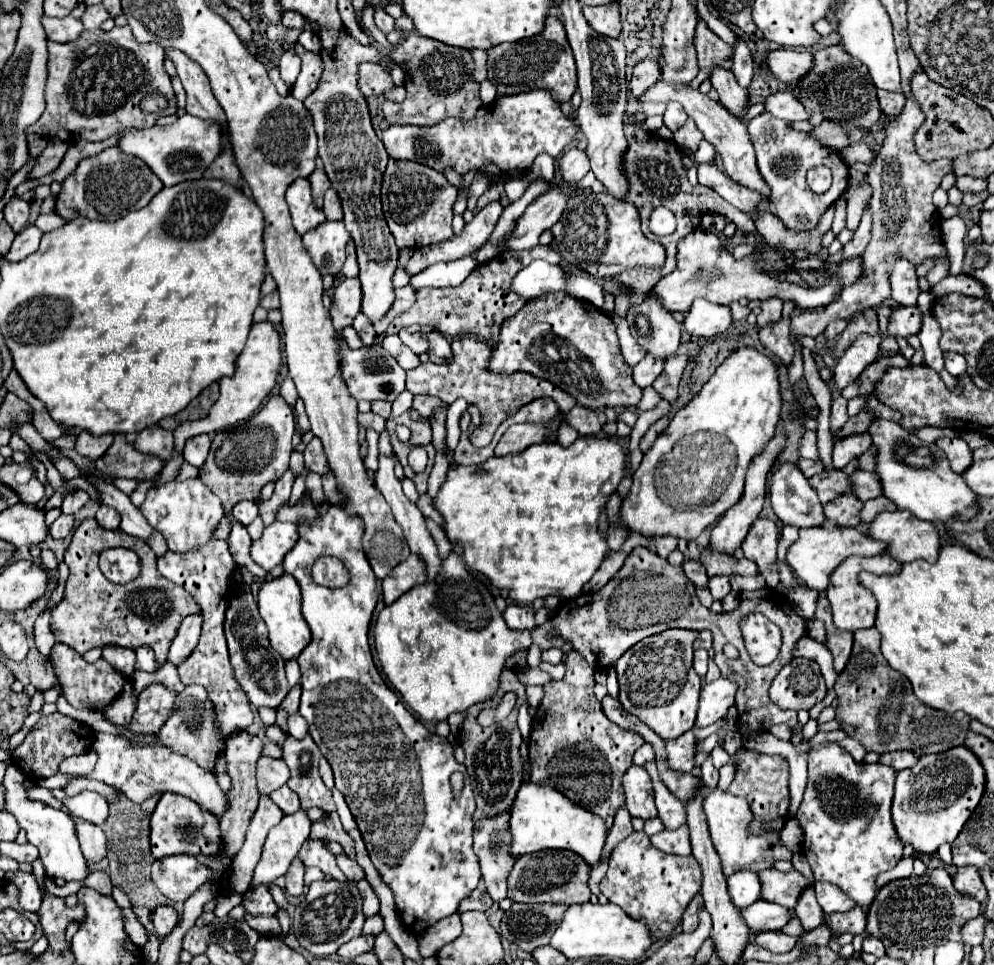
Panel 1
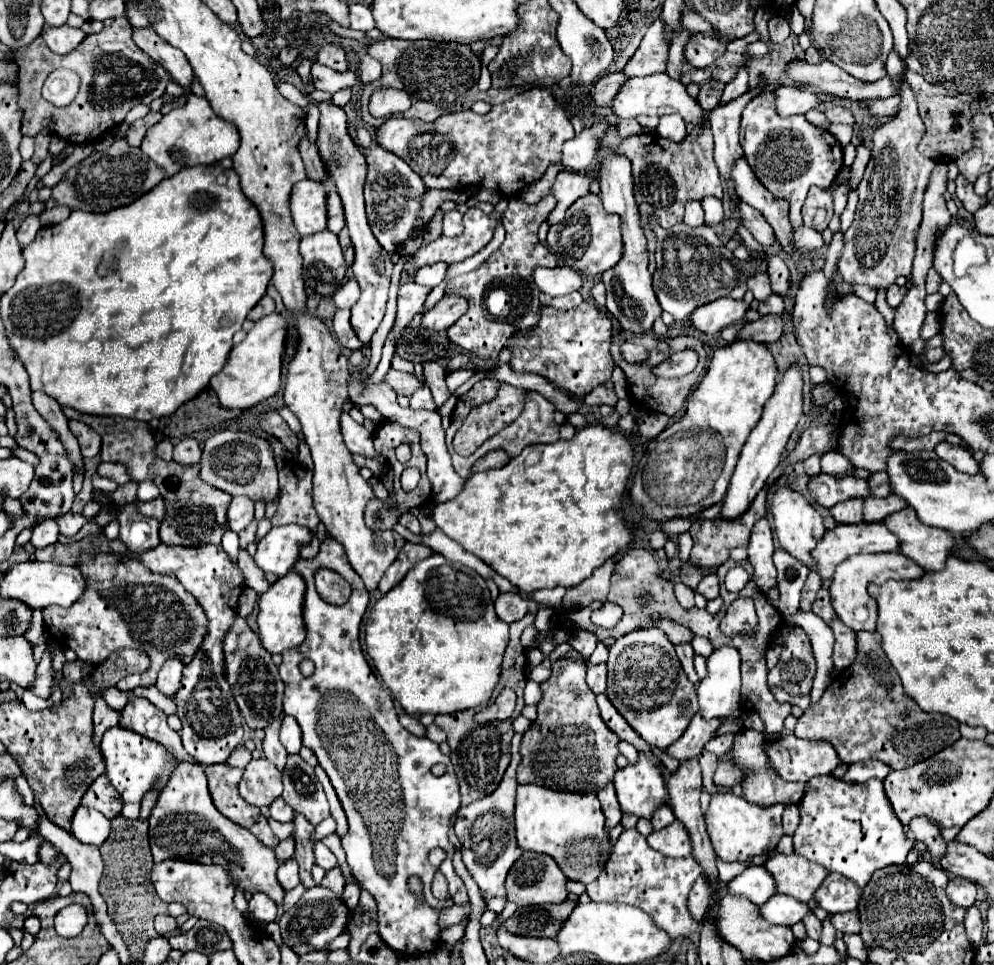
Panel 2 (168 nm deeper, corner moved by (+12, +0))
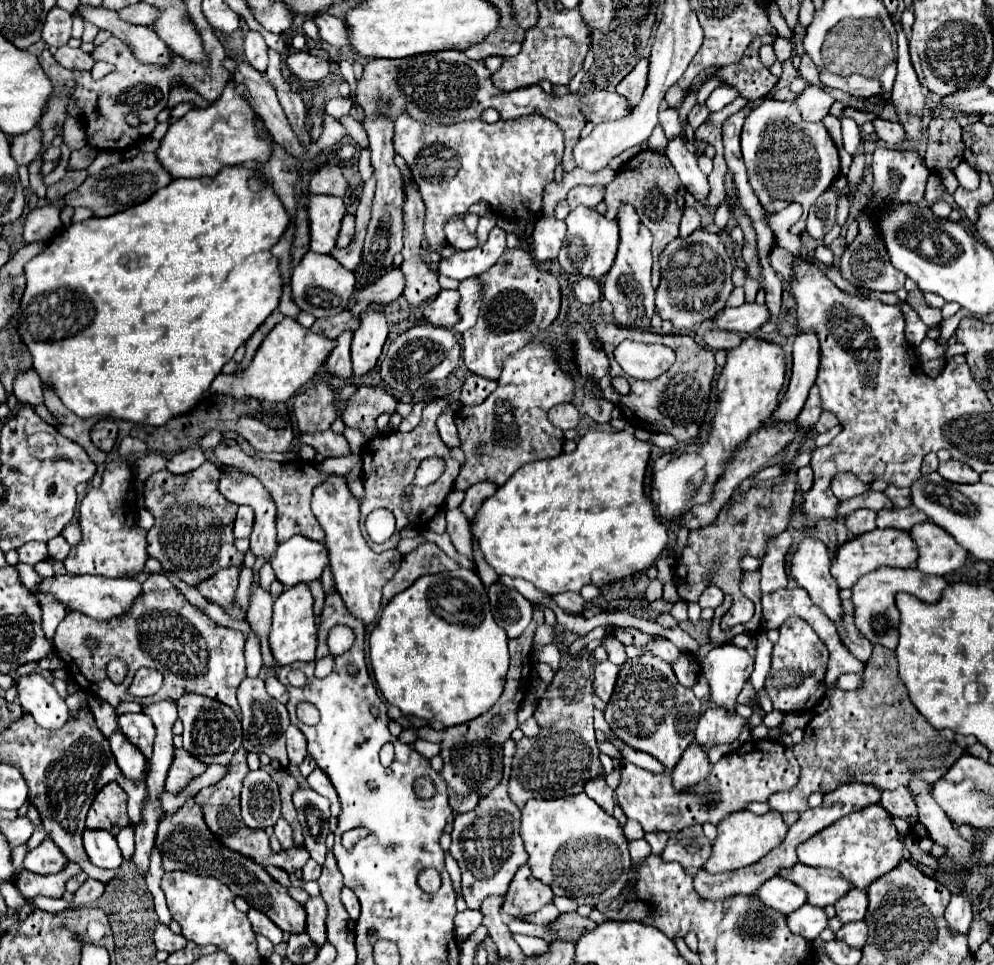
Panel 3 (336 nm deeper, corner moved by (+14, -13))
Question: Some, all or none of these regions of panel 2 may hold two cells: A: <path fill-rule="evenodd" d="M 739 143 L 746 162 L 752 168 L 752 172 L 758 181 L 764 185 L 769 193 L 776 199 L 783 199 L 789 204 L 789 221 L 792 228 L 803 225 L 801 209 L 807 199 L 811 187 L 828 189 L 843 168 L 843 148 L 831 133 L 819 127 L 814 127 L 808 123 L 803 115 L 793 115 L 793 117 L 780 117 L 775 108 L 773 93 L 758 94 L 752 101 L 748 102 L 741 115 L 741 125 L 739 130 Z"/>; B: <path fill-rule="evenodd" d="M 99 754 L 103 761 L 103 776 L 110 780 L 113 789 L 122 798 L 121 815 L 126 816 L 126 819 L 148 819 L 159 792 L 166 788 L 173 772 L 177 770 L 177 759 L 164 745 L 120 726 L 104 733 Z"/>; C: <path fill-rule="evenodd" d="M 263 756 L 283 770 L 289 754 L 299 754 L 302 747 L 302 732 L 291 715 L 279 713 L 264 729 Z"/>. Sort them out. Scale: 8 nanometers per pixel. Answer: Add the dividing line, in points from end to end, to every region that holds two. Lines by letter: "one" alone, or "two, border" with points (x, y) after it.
A: one
B: two, border (158, 792), (151, 791), (143, 797), (138, 811), (139, 817)
C: two, border (285, 715), (280, 722), (278, 737), (288, 754)

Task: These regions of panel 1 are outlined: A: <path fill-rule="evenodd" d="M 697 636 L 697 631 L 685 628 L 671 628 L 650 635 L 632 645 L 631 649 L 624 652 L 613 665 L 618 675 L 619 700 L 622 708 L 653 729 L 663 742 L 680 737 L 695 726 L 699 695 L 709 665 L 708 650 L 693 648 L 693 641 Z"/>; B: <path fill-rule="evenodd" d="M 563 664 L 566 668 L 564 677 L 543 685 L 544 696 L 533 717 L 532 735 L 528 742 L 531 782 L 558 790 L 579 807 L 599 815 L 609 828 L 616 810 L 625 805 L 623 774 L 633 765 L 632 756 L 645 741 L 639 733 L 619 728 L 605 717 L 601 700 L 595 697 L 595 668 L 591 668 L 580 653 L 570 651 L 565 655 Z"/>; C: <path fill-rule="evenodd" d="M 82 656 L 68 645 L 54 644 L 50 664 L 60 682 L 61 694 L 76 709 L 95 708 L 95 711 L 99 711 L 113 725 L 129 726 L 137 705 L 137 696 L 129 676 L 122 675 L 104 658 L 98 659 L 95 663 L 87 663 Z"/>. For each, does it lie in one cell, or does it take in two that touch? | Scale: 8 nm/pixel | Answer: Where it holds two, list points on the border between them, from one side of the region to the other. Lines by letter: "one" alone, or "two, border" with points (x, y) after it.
A: two, border (695, 650), (692, 653), (692, 667), (703, 679)
B: one
C: one

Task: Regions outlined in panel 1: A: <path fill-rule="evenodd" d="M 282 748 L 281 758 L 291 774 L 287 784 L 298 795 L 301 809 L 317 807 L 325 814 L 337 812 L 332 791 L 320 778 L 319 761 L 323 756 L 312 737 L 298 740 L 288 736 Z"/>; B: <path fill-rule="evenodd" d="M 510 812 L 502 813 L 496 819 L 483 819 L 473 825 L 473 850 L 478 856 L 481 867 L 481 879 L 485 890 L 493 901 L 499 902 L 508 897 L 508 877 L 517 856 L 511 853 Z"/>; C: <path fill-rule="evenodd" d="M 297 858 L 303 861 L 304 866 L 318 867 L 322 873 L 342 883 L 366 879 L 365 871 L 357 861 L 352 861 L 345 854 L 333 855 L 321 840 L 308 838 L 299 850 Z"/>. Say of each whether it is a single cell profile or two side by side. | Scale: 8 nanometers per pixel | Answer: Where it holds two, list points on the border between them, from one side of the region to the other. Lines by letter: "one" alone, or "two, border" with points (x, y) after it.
A: one
B: one
C: two, border (335, 856), (337, 866), (349, 880)

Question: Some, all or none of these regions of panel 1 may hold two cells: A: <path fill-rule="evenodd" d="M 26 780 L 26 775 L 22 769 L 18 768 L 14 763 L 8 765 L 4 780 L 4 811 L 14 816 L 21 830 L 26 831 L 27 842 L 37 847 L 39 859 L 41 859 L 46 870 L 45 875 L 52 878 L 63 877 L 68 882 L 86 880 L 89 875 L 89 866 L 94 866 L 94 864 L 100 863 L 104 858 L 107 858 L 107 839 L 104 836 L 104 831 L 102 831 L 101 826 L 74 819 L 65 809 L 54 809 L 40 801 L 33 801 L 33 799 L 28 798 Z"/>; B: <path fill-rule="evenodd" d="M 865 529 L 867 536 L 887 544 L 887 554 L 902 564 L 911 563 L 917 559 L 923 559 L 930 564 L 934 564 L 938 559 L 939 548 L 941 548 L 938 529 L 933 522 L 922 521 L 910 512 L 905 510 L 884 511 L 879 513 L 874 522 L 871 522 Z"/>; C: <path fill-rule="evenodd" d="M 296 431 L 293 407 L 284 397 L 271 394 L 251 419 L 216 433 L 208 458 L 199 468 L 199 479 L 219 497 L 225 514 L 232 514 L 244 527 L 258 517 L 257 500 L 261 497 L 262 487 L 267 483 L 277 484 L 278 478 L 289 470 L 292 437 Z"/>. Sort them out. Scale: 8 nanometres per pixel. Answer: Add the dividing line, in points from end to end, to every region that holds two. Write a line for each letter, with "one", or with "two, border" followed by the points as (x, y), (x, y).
A: two, border (76, 820), (74, 822), (75, 837), (88, 866)
B: one
C: two, border (256, 500), (240, 500), (231, 509), (231, 513)

